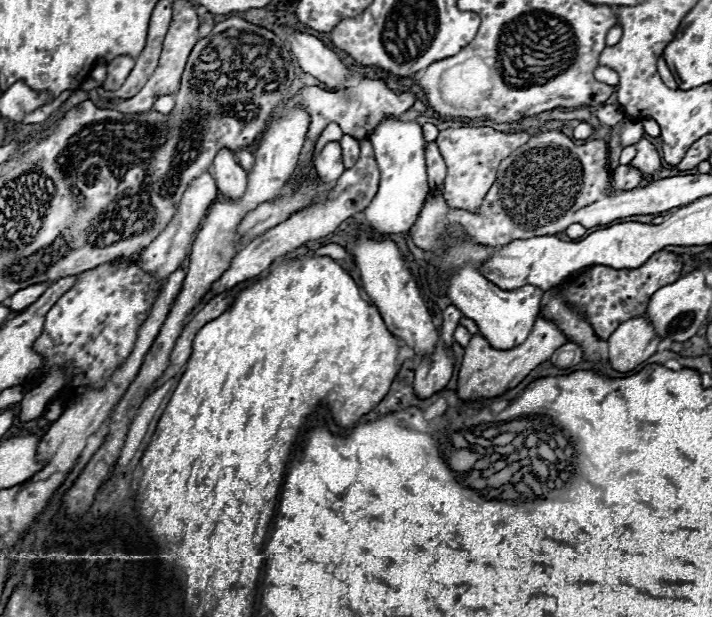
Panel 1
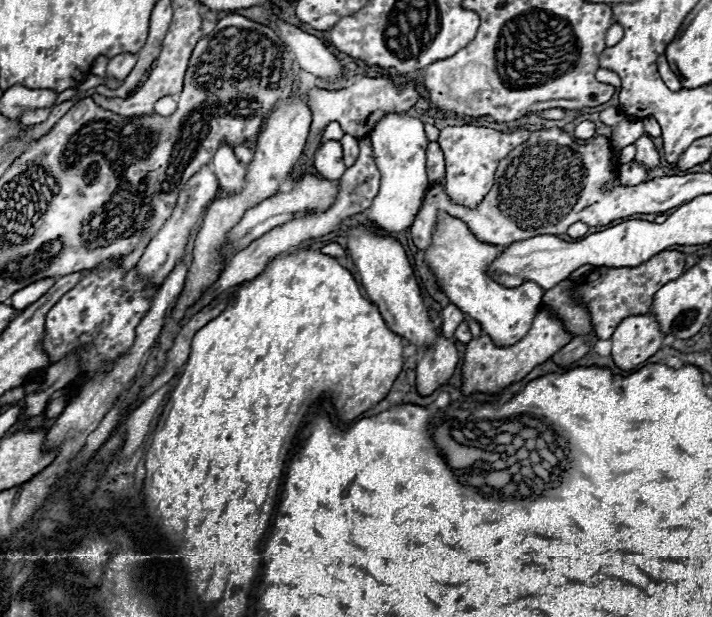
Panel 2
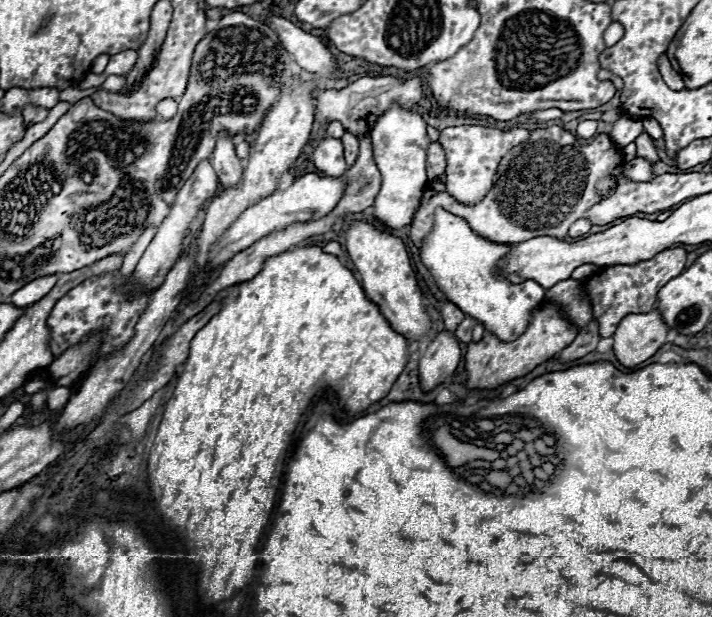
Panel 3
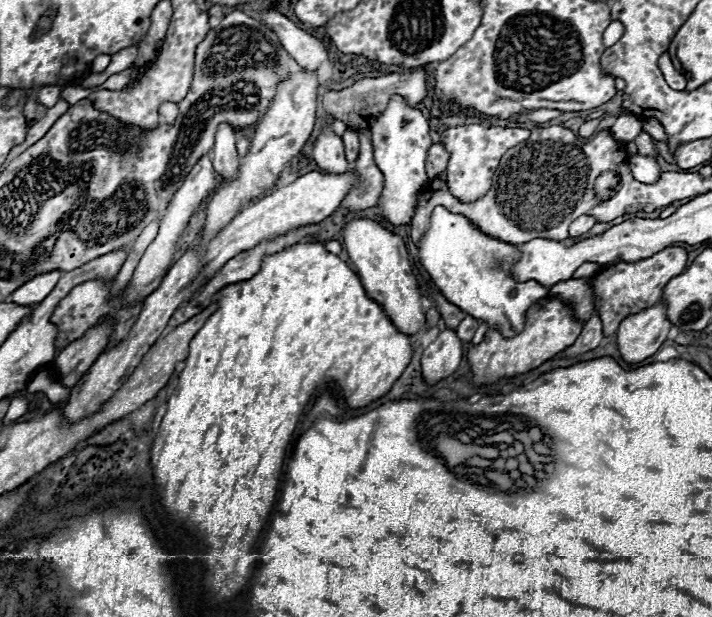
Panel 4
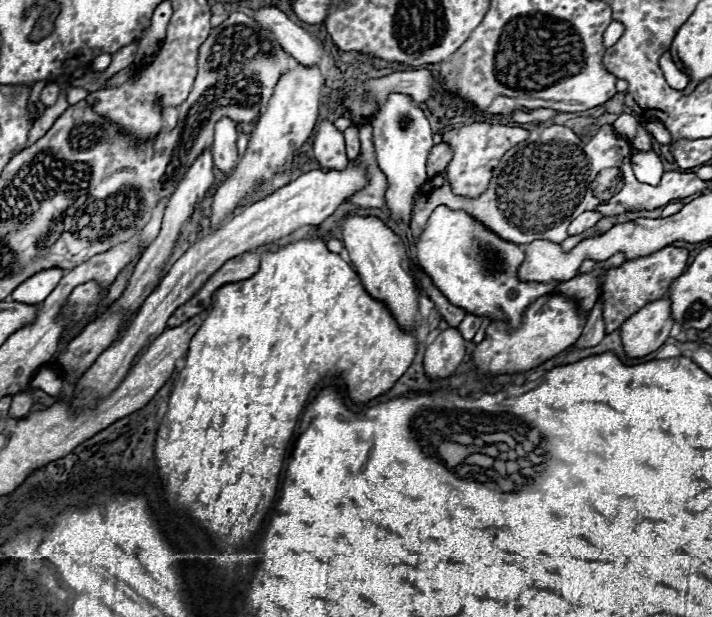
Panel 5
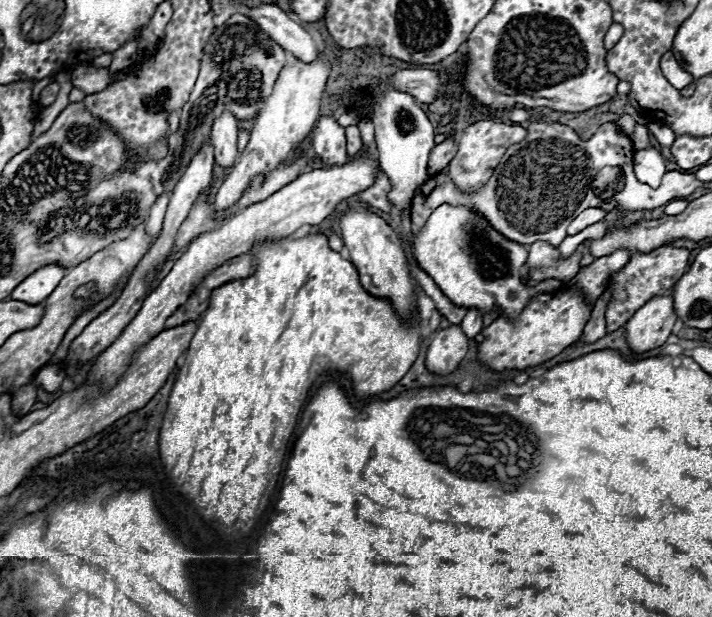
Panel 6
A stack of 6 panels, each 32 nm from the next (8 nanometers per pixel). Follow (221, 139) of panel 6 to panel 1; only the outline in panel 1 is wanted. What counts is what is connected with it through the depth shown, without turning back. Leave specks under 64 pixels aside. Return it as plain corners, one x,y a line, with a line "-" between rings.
222,148
212,162
212,176
216,178
222,196
242,196
246,190
246,170
238,164
228,148

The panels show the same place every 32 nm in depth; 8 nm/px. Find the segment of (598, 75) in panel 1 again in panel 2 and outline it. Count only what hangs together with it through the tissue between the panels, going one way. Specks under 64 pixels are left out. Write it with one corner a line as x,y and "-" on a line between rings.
598,69
595,76
599,82
612,84
612,86
614,86
615,88
620,88
621,86
621,79
619,78
619,76
608,69

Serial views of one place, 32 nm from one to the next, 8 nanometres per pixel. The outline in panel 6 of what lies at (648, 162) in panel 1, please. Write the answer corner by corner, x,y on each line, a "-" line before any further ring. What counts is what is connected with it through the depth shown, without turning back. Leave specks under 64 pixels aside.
636,124
636,126
634,126
634,132
632,132
632,142
634,142
634,148
636,148
636,150
648,148
648,146
650,146
648,128
642,126
642,124

